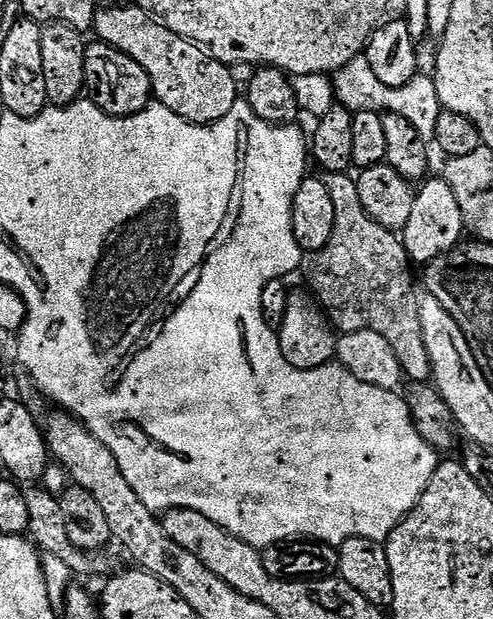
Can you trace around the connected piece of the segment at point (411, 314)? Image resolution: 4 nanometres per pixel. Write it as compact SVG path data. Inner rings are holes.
M326 173L321 176L324 185L328 185L328 194L332 196L332 206L336 209L336 229L332 233L332 241L324 245L324 249L309 252L303 258L300 275L306 278L305 286L309 294L318 301L318 306L326 312L326 318L333 323L342 335L357 331L375 331L392 345L392 353L396 353L396 361L400 361L407 380L414 383L426 383L431 378L430 357L422 336L420 321L420 295L414 292L414 275L410 254L407 253L401 238L384 225L372 221L360 205L360 189L357 182L346 173Z

